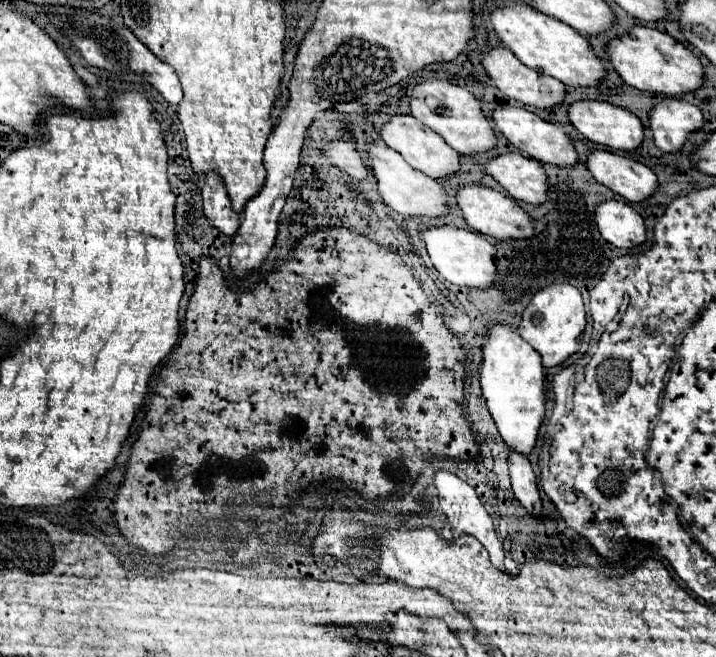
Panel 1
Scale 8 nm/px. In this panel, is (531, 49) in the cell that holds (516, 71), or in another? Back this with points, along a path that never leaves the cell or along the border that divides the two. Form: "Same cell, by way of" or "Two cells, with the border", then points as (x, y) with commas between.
Two cells, with the border (505, 46), (523, 64), (529, 65), (533, 70), (541, 72), (541, 74), (546, 74), (560, 80), (566, 86)

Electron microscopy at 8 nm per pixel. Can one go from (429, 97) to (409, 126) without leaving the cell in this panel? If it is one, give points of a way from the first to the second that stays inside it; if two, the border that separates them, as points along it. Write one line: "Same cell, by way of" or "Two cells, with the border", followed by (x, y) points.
Two cells, with the border (411, 114), (425, 124), (427, 128), (431, 128), (433, 132), (437, 132), (439, 136), (442, 136), (445, 142), (460, 155)

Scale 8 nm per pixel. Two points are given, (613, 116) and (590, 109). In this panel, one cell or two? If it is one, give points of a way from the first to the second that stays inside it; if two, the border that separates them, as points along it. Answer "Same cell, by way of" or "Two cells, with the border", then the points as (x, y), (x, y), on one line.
Same cell, by way of (602, 109)

